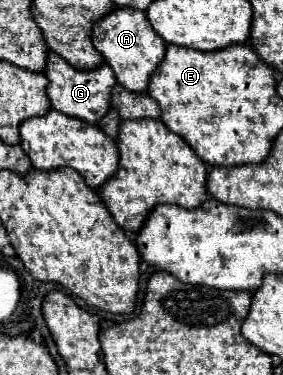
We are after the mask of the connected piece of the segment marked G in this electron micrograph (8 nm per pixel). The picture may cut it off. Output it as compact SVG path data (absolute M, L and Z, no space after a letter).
M48 52L48 60L46 60L46 68L44 68L44 76L48 78L48 86L46 86L46 96L50 100L50 106L66 116L74 116L80 118L88 124L96 124L110 108L110 90L116 84L114 72L108 64L102 64L94 70L76 70L74 66L70 66L64 58L60 58L54 52Z

